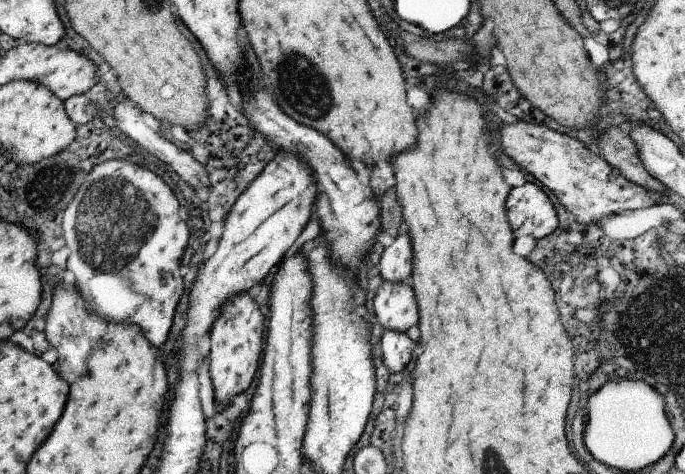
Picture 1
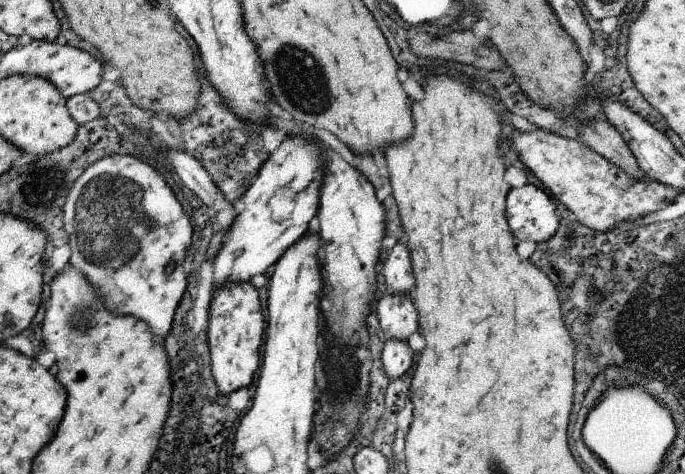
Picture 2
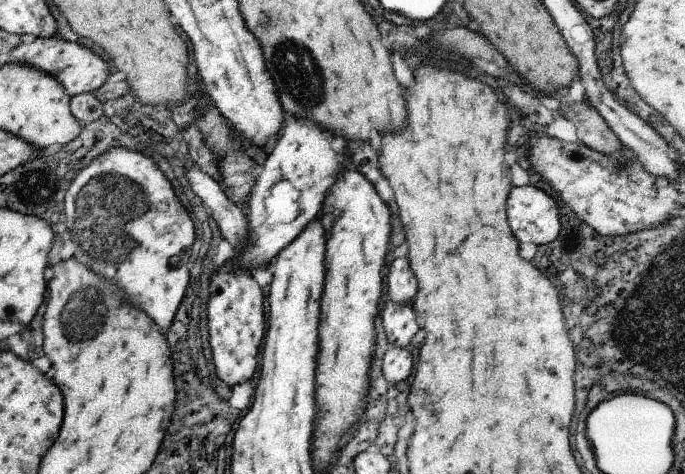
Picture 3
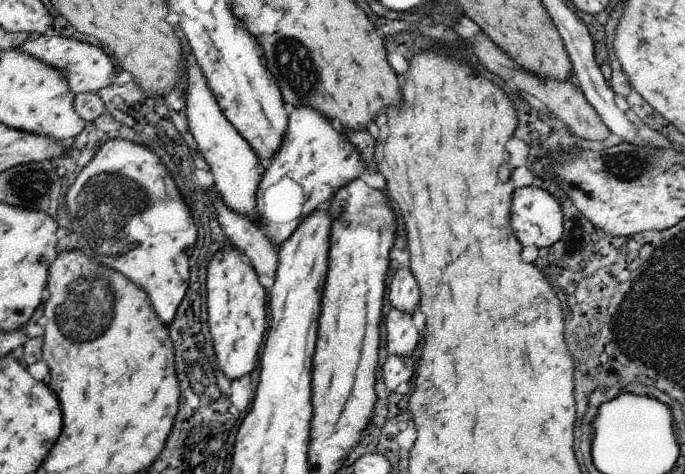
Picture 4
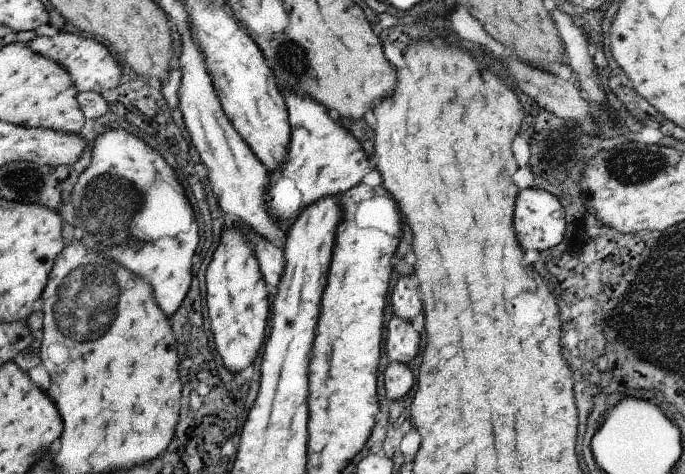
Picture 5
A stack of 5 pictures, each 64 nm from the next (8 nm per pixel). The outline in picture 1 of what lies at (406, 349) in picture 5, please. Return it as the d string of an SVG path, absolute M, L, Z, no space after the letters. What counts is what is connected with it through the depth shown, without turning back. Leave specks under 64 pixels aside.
M383 282L373 298L375 308L375 324L383 332L405 332L417 322L415 298L409 286L387 284Z

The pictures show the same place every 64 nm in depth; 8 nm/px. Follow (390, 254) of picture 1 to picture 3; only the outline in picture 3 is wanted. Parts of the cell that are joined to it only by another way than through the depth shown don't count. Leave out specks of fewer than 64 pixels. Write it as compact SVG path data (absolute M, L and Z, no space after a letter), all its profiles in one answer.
M395 260L389 264L387 276L385 276L385 286L387 286L389 302L411 304L411 298L415 296L417 286L415 286L415 278L405 260Z

